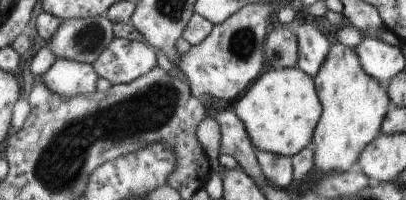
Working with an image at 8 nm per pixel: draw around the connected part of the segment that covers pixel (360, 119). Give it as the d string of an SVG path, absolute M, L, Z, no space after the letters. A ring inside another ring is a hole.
M339 42L330 44L322 65L313 77L316 95L321 103L322 113L312 134L311 147L313 148L313 168L322 173L346 171L356 163L358 154L379 133L380 124L387 112L390 101L384 86L373 77L370 77L361 66L357 53Z

